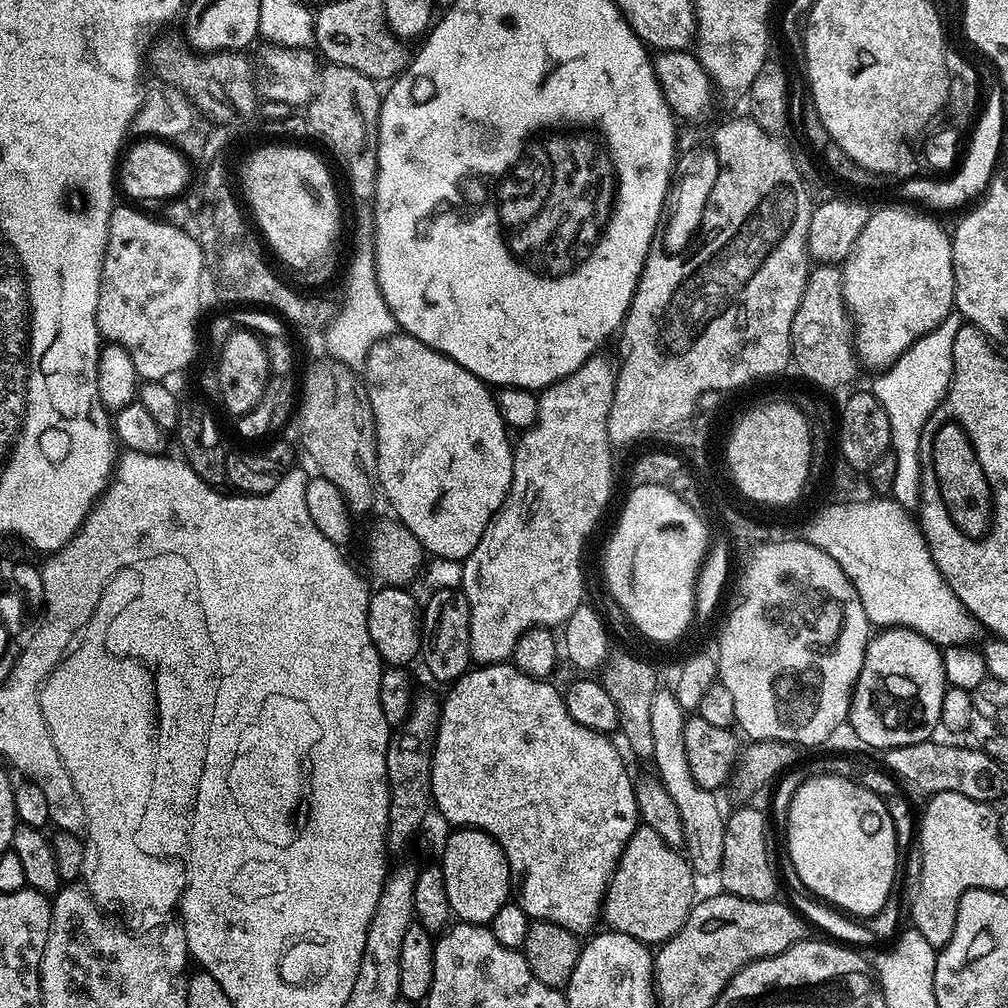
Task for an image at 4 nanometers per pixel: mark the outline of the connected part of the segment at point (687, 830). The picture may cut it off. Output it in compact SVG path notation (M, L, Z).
M659 690L654 694L651 705L651 733L654 736L654 750L651 763L656 763L655 775L666 788L666 793L674 798L684 827L683 847L688 848L686 859L697 877L715 877L722 862L722 838L724 837L725 813L720 813L715 791L698 786L690 774L690 764L686 762L684 746L684 722L686 709L676 700L675 691Z

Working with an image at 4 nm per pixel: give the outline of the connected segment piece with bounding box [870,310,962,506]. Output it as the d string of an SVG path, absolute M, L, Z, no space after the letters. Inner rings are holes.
M949 312L948 317L937 328L910 345L896 359L895 364L883 374L877 375L880 377L870 385L872 395L878 398L878 402L882 402L882 410L886 410L886 418L890 418L890 453L897 458L897 470L890 496L905 506L915 505L920 498L922 430L926 430L926 422L948 395L954 370L954 338L961 323L962 317L959 312Z

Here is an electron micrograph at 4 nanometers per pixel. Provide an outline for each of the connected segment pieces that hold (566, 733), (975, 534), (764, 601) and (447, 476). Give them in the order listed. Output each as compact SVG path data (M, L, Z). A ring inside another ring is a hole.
M511 663L473 667L449 688L452 689L449 690L448 697L445 695L440 705L438 738L432 751L432 803L435 811L440 811L452 826L480 828L496 839L508 859L508 869L512 871L515 891L520 891L520 909L529 918L533 921L554 922L577 934L585 934L584 932L588 931L591 933L597 927L596 920L598 924L601 919L604 895L608 892L608 884L616 872L616 864L620 860L622 850L626 842L630 842L640 820L639 811L636 809L634 780L633 777L628 777L628 768L624 765L619 750L608 741L611 739L605 733L578 726L578 722L570 718L570 710L566 710L561 689L556 689L548 680L535 680L522 674Z
M949 422L936 432L930 459L940 497L958 530L973 538L983 537L991 525L994 511L992 487L990 482L986 482L978 454L974 454L974 446L960 424Z
M803 538L776 540L773 544L764 542L755 547L751 554L752 557L744 568L744 577L740 580L740 601L737 602L736 609L729 614L728 621L720 632L720 652L715 653L719 683L730 690L731 699L734 702L735 727L741 733L744 731L749 741L781 740L784 744L797 746L824 744L839 730L840 723L843 725L847 721L848 712L852 708L852 690L858 682L858 674L864 665L866 646L870 639L870 625L866 618L866 610L862 610L862 598L858 598L858 590L854 590L842 566L838 566L838 562L834 562L834 558L826 554L826 550L808 544Z
M393 334L376 343L366 358L362 376L364 389L368 391L372 413L376 419L376 479L379 491L384 491L389 506L396 511L393 512L395 519L406 525L410 534L414 534L414 538L418 538L418 542L423 546L425 553L436 558L463 562L474 550L474 546L478 546L482 534L488 528L488 523L495 516L496 511L503 506L512 485L512 450L514 444L511 439L508 441L510 432L496 405L493 389L474 374L470 374L470 370L458 366L458 362L454 362L446 354L426 346L426 342L418 342L418 338L407 334Z

